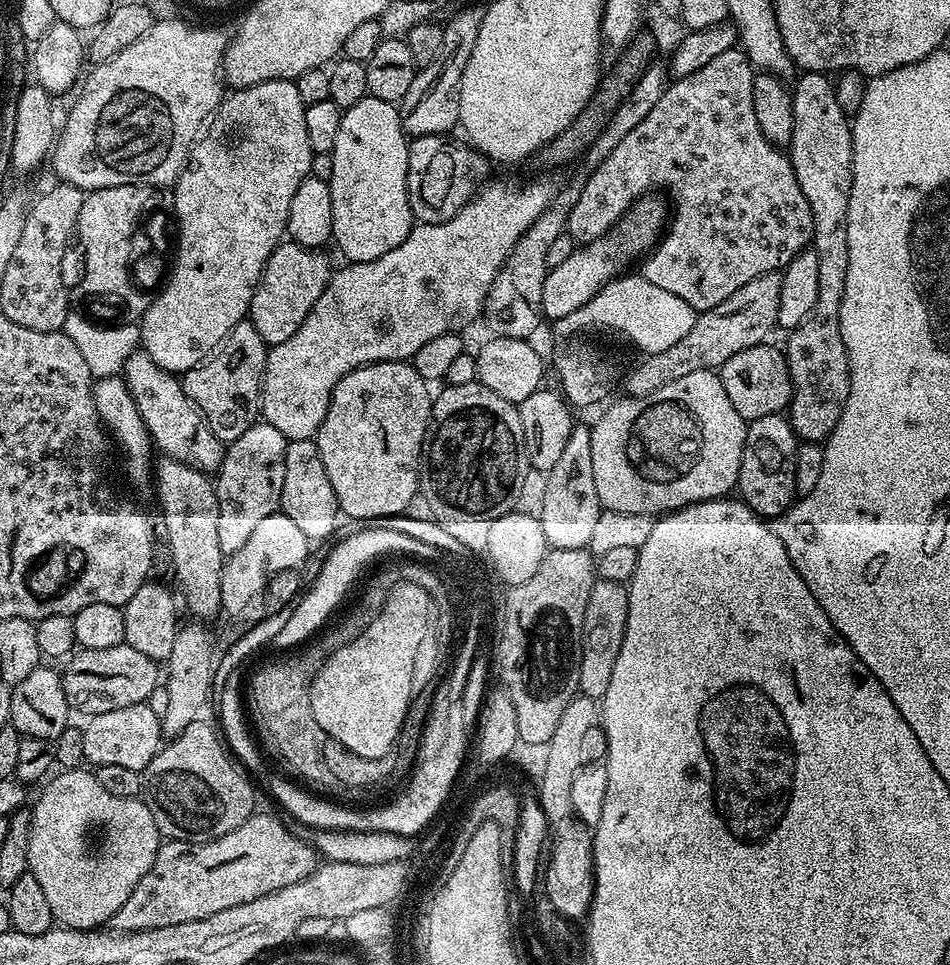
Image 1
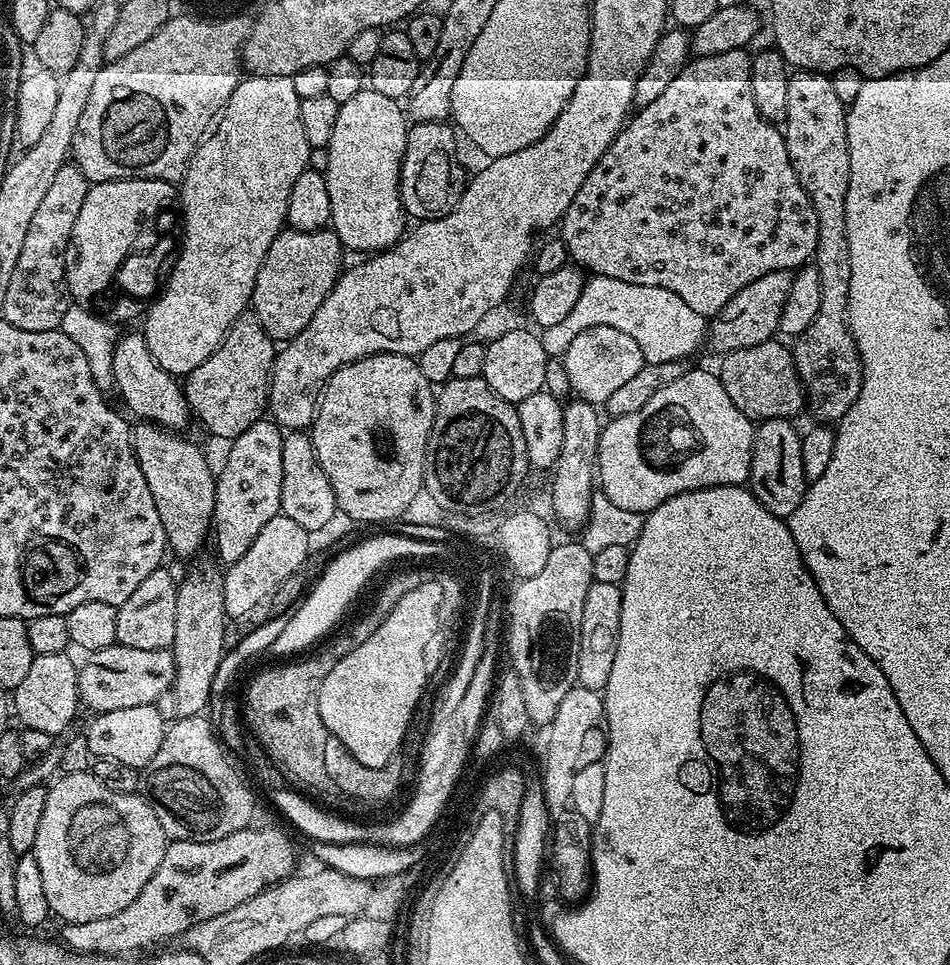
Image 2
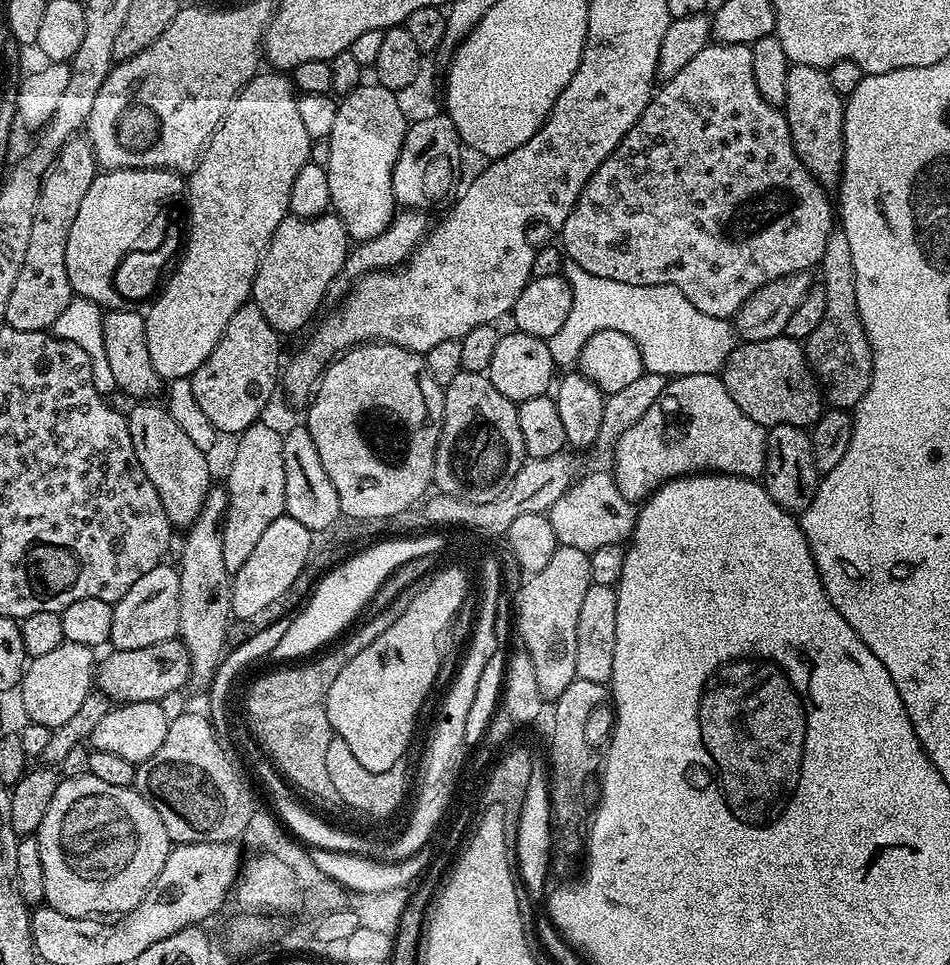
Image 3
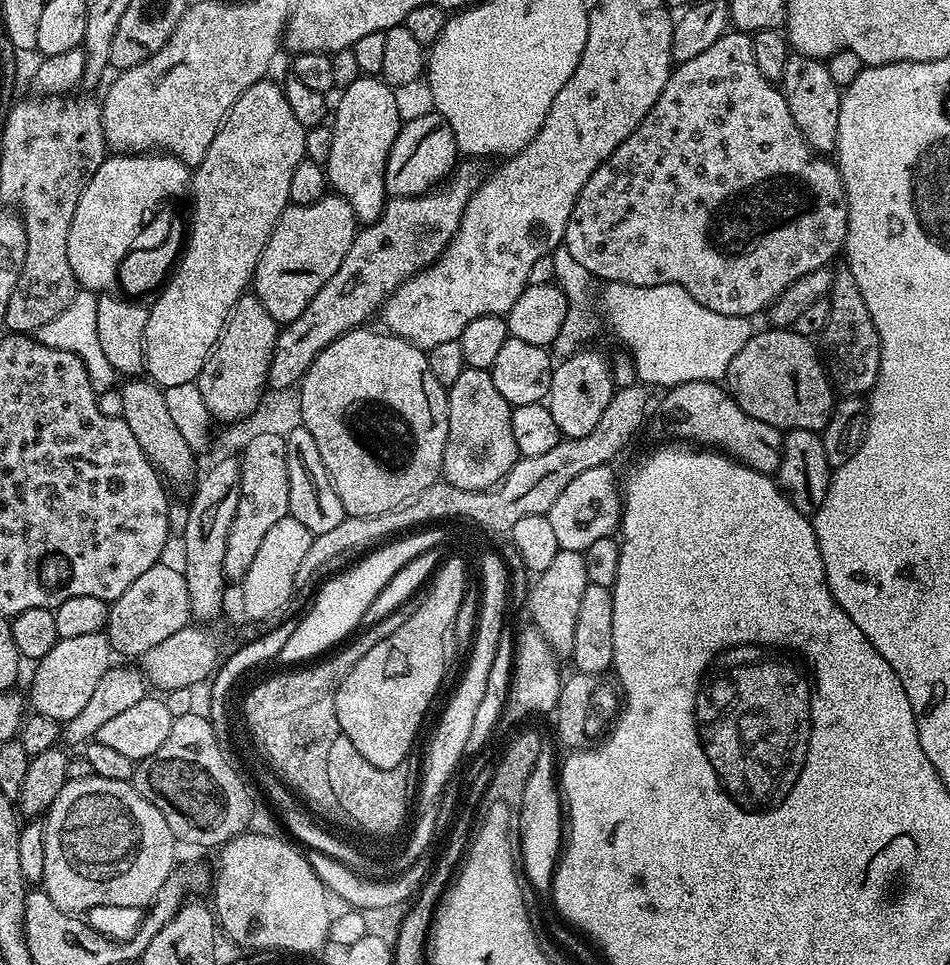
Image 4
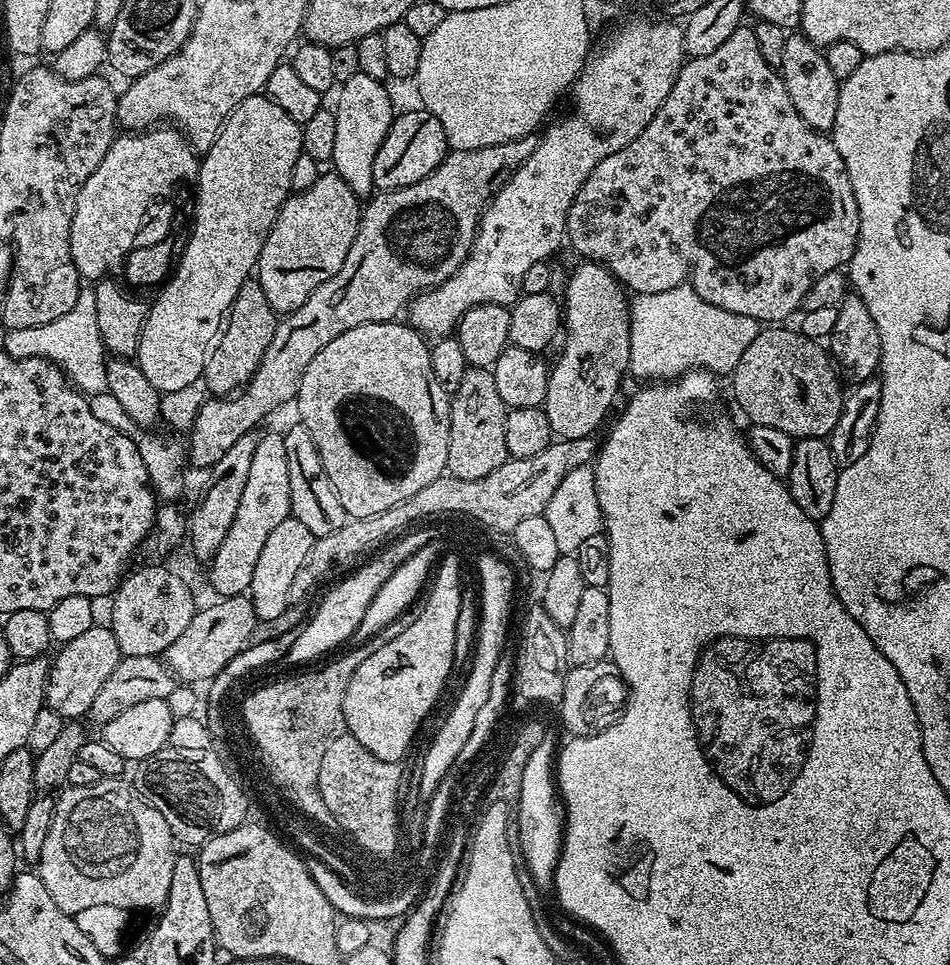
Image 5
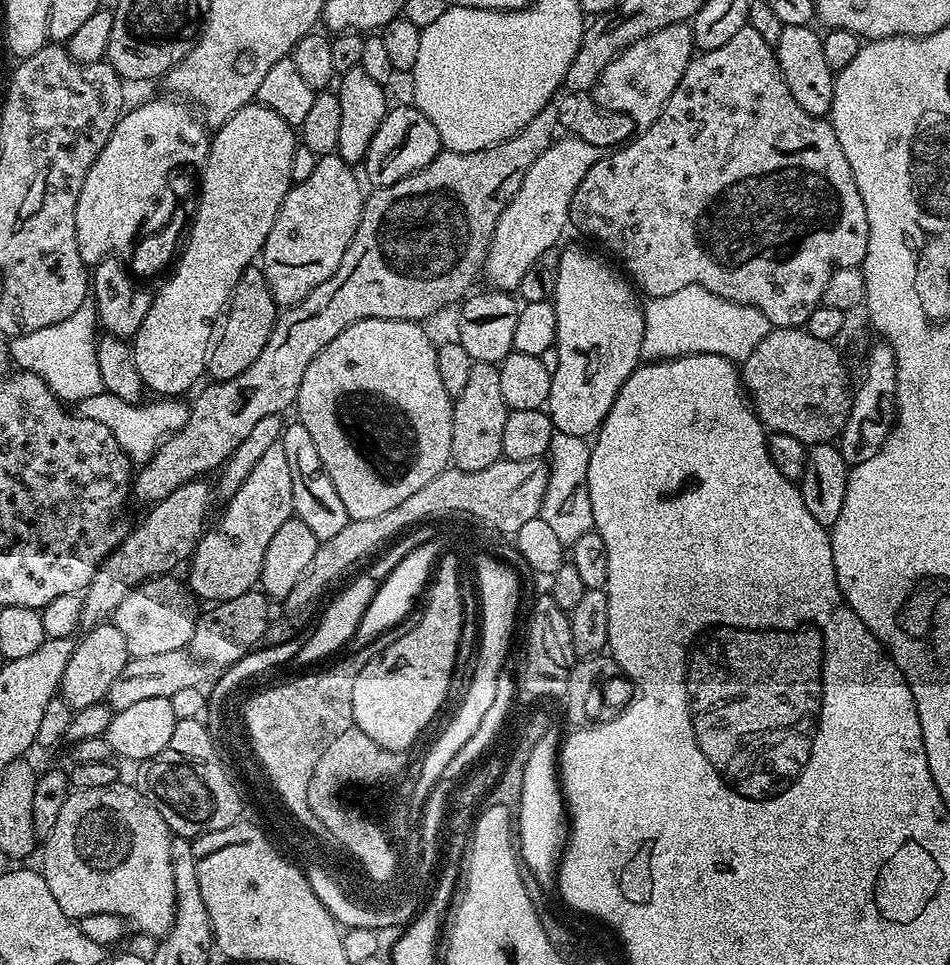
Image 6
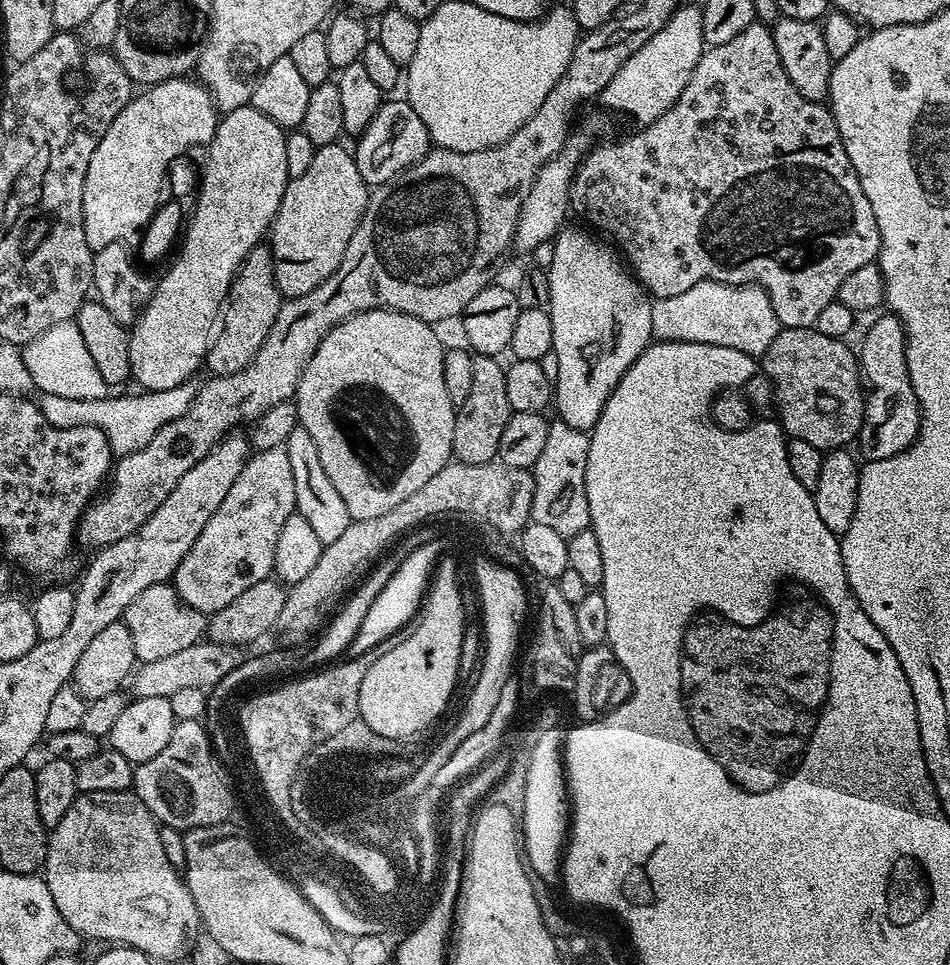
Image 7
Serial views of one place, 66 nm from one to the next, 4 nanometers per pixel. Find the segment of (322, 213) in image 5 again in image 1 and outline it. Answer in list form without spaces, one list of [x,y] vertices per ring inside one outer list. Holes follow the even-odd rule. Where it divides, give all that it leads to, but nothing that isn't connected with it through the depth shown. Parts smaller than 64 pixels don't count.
[[[282,242],[270,254],[247,314],[247,319],[251,320],[265,344],[271,346],[286,342],[286,338],[306,322],[306,314],[310,314],[314,302],[318,302],[334,271],[334,264],[323,254],[323,251],[304,248],[293,242]]]

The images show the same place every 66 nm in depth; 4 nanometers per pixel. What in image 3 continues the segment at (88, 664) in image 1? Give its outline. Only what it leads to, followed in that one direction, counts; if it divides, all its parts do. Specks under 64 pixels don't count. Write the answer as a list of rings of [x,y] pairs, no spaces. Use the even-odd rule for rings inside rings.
[[[180,639],[154,643],[140,650],[114,650],[97,667],[97,687],[117,703],[154,701],[181,691],[191,679],[190,656]]]

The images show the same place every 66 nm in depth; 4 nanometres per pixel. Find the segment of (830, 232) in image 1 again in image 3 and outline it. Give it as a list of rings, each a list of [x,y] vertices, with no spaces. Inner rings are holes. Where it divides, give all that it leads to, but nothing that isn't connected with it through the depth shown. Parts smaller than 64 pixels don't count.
[[[801,64],[789,67],[782,111],[788,119],[790,138],[802,166],[828,190],[839,185],[844,170],[844,105],[838,90],[830,86],[825,69]],[[833,230],[830,238],[826,238],[826,250],[818,265],[818,276],[826,290],[826,314],[822,314],[818,330],[803,341],[804,356],[817,384],[826,393],[827,403],[834,408],[852,410],[870,386],[872,347],[858,314],[854,258],[850,258],[850,242],[843,230]]]

